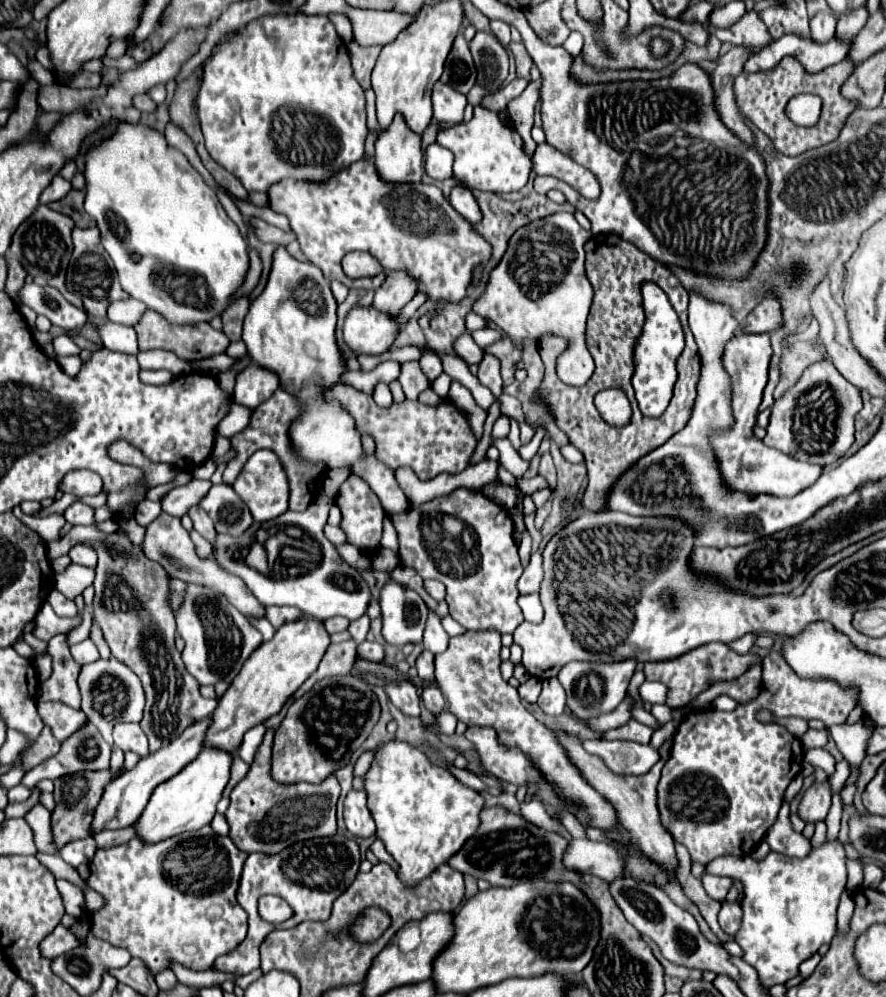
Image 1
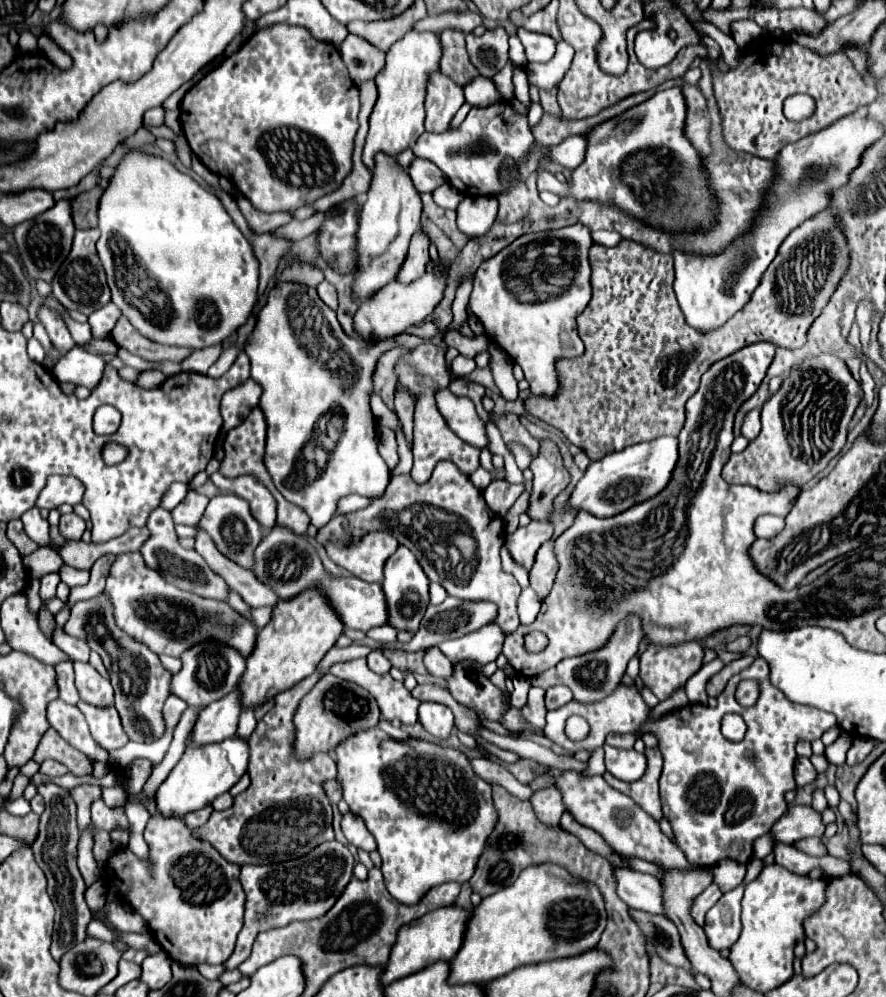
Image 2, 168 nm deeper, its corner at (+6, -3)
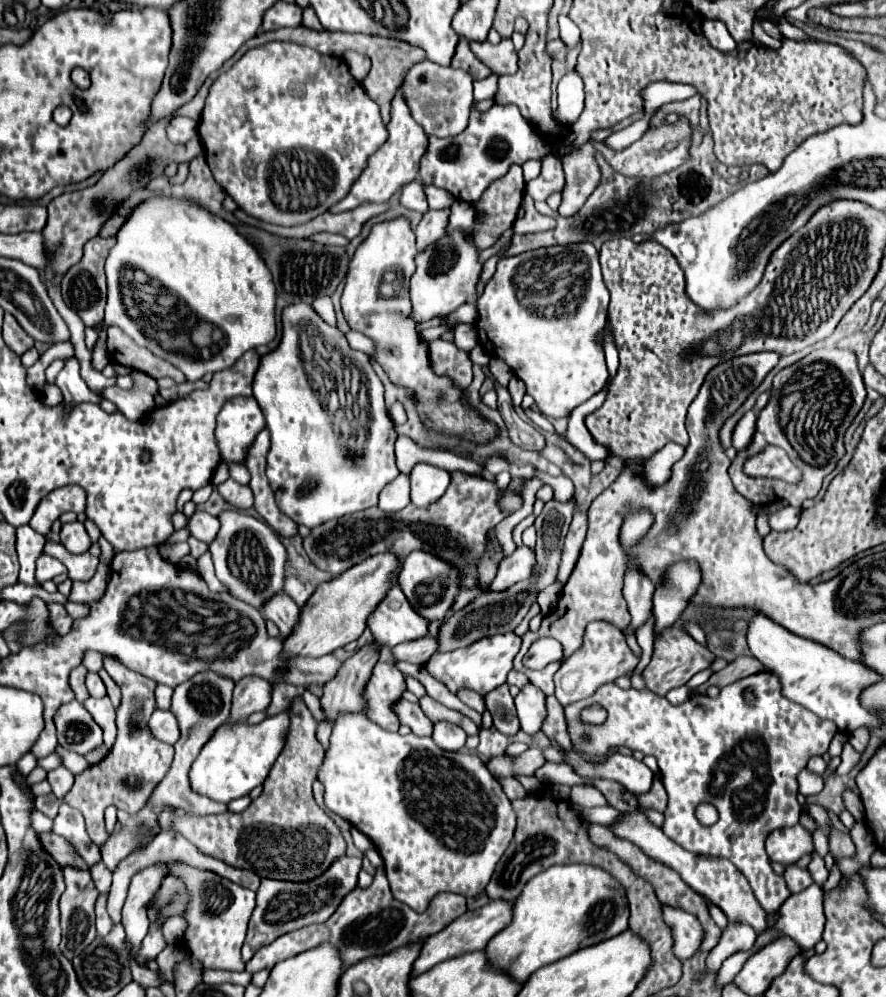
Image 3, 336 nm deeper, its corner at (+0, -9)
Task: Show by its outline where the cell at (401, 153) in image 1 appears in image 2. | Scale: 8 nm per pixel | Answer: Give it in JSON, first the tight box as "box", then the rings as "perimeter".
{"box":[355,152,421,298],"perimeter":[[[379,152],[375,156],[375,168],[367,192],[367,200],[359,214],[359,272],[355,276],[355,296],[369,298],[373,292],[393,282],[399,264],[403,262],[409,246],[409,238],[421,230],[421,196],[415,190],[407,170],[397,164],[393,156]]]}

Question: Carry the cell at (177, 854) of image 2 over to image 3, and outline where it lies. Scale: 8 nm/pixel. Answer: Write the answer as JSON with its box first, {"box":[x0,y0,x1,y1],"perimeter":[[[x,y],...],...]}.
{"box":[171,862,255,970],"perimeter":[[[175,862],[171,866],[171,874],[187,880],[189,886],[189,910],[185,912],[185,920],[189,924],[183,944],[197,958],[205,968],[219,968],[219,970],[245,970],[245,962],[241,962],[241,946],[247,932],[247,922],[255,908],[255,892],[249,888],[237,886],[227,878],[221,878],[213,872],[197,870],[189,864]]]}

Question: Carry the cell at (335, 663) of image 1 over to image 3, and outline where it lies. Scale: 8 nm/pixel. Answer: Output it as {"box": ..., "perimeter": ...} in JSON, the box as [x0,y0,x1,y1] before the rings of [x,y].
{"box":[159,698,345,882],"perimeter":[[[297,698],[291,706],[287,744],[263,784],[263,794],[245,812],[179,818],[173,814],[173,808],[166,808],[159,817],[160,826],[179,830],[201,854],[235,868],[253,870],[261,878],[309,882],[321,876],[337,858],[345,856],[345,840],[335,822],[317,806],[311,792],[325,754],[315,738],[315,728],[317,722],[311,718],[305,702]]]}

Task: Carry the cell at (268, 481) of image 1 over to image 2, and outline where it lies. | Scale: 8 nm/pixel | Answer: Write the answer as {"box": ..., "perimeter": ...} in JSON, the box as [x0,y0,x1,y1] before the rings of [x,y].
{"box":[211,472,277,528],"perimeter":[[[215,472],[211,476],[211,480],[215,482],[215,486],[223,492],[231,492],[243,500],[249,502],[251,514],[253,518],[265,528],[273,528],[275,520],[277,520],[277,502],[271,496],[271,492],[263,486],[261,480],[257,480],[251,474],[245,476],[237,476],[237,478],[225,478],[219,472]]]}

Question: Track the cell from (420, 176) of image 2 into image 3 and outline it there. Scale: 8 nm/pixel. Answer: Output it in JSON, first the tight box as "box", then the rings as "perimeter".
{"box":[399,182,429,212],"perimeter":[[[411,182],[409,186],[401,188],[401,196],[399,196],[399,204],[407,210],[415,210],[415,212],[425,212],[429,206],[425,202],[425,194],[423,194],[423,184],[419,182]]]}

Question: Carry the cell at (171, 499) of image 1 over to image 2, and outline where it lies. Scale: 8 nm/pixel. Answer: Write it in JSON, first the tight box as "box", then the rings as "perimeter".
{"box":[171,490,207,526],"perimeter":[[[189,490],[187,496],[183,498],[181,504],[177,504],[173,510],[171,510],[171,516],[173,516],[173,522],[175,524],[187,524],[187,526],[195,526],[199,524],[201,516],[203,516],[203,510],[207,506],[207,496],[195,492],[195,490]]]}

